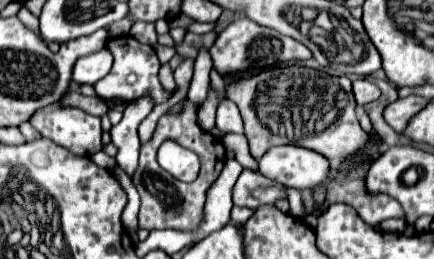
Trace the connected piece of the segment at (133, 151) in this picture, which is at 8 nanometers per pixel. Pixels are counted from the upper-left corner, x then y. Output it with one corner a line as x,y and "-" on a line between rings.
148,97
138,99
134,103
128,103
128,107
124,109
122,121
110,129
112,143
118,147
116,163
130,177
134,175
139,161
140,139
138,126
142,123
142,119
152,111
152,107
154,107
154,101
148,99

